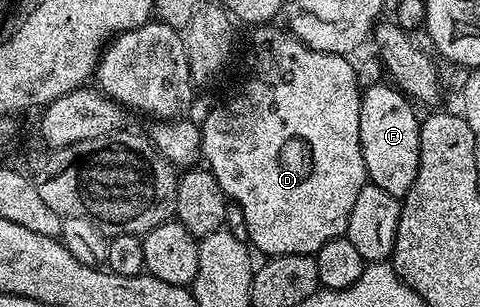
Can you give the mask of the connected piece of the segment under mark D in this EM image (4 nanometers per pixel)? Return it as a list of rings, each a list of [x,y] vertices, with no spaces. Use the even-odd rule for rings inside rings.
[[[262,26],[257,29],[254,41],[250,44],[250,52],[254,55],[254,65],[250,68],[250,77],[242,88],[242,96],[234,96],[227,104],[218,104],[203,120],[200,120],[202,130],[202,160],[205,167],[220,182],[220,190],[231,201],[238,203],[242,211],[242,220],[246,223],[245,235],[255,249],[266,252],[267,257],[300,254],[308,256],[316,254],[320,246],[345,237],[348,218],[352,214],[352,206],[360,195],[360,190],[367,184],[368,177],[364,166],[364,154],[360,146],[360,102],[363,89],[358,87],[354,64],[345,55],[322,53],[310,49],[304,42],[295,38],[288,30],[282,32],[275,26]]]

